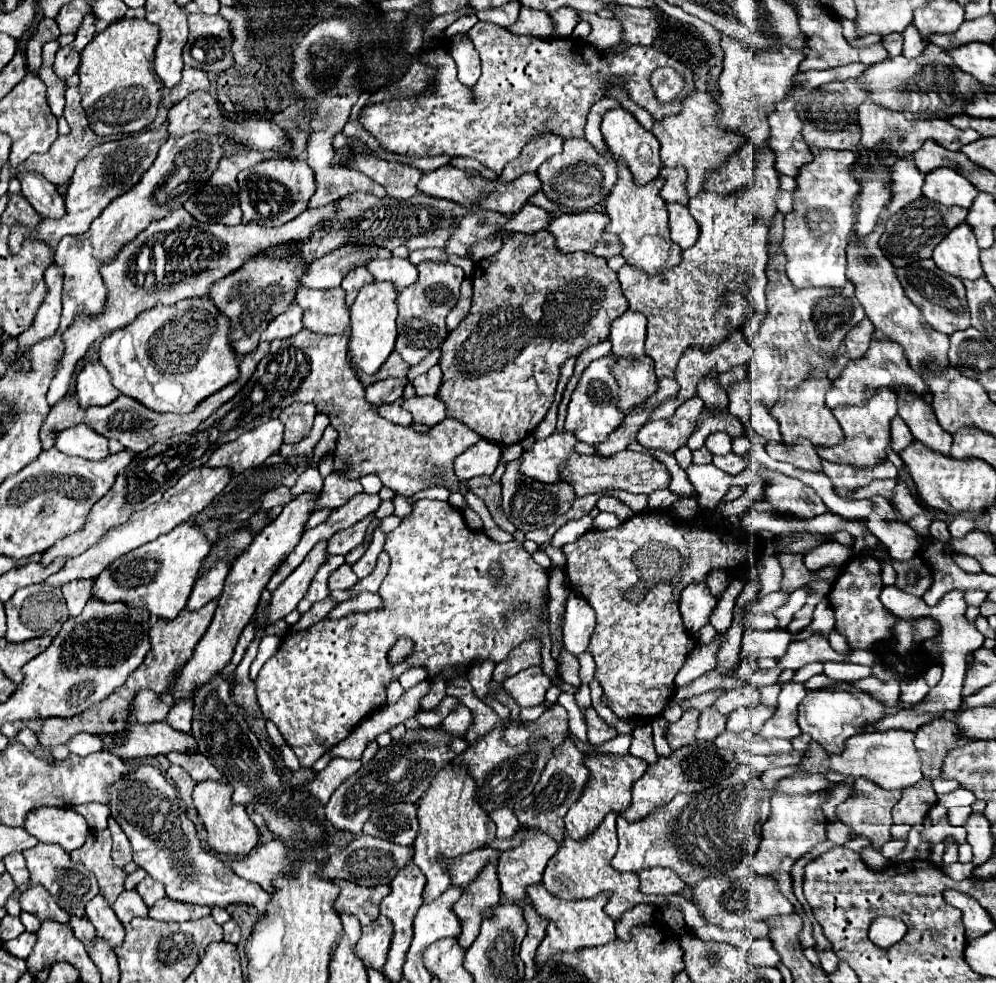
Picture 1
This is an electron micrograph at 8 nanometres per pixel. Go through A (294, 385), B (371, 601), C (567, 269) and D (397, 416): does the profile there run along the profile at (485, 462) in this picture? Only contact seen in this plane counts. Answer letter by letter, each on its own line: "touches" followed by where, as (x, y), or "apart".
A: touches (459, 456)
B: apart
C: touches (492, 441)
D: apart

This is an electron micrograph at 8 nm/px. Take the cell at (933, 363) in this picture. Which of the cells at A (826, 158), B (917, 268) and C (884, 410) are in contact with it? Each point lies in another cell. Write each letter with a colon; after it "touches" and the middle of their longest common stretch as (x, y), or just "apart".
A: touches (846, 261)
B: touches (917, 306)
C: apart

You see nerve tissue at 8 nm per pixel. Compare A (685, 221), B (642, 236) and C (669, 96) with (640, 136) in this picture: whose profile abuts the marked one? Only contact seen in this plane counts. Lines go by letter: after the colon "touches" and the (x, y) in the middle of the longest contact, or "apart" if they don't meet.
A: apart
B: touches (632, 176)
C: apart

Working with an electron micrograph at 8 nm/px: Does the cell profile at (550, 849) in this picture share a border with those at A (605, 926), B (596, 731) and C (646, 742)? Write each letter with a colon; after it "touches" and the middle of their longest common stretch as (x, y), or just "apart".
A: touches (529, 886)
B: apart
C: apart

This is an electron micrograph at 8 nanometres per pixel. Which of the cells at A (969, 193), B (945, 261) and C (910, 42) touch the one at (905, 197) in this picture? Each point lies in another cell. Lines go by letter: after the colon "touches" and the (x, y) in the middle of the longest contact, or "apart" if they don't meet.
A: touches (923, 186)
B: apart
C: apart

